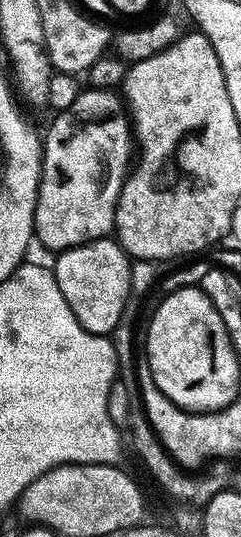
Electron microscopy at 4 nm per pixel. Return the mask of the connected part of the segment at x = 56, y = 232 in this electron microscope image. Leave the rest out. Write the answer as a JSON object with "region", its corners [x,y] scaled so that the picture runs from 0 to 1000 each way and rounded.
{"region":[[[390,162],[349,164],[320,177],[320,184],[303,184],[303,199],[249,203],[224,216],[228,220],[216,222],[212,235],[199,236],[195,248],[187,240],[187,253],[178,255],[178,331],[162,335],[162,369],[154,371],[154,385],[145,387],[145,441],[154,443],[158,454],[166,449],[187,462],[257,467],[266,464],[299,464],[324,456],[349,456],[373,449],[432,447],[473,428],[477,395],[494,384],[494,365],[510,354],[510,343],[531,333],[535,309],[548,305],[552,227],[535,216],[535,205],[515,182],[477,166],[402,166]]]}

